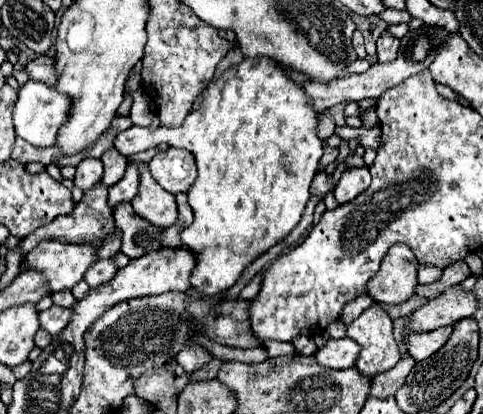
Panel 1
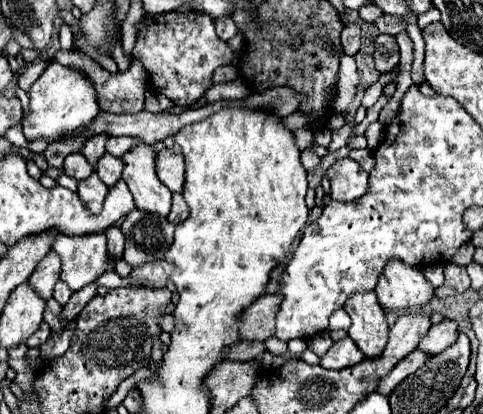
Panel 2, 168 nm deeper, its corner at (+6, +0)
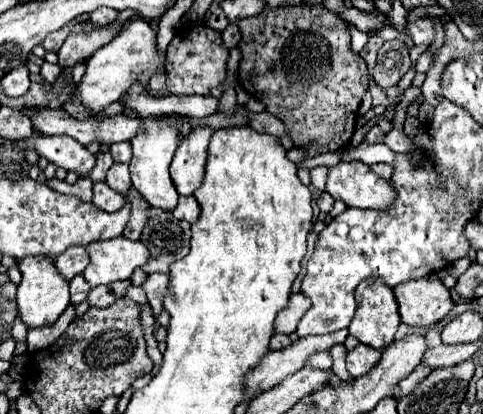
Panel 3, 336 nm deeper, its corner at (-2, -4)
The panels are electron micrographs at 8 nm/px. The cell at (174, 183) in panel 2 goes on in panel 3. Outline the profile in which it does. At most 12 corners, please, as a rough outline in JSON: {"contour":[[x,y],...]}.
{"contour":[[200,124],[176,148],[170,176],[178,194],[202,186],[214,128]]}

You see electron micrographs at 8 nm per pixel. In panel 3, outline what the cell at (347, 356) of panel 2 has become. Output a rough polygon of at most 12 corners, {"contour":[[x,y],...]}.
{"contour":[[358,344],[346,356],[354,378],[378,364],[382,350]]}

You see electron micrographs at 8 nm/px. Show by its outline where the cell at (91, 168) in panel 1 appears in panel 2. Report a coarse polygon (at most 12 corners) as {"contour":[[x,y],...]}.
{"contour":[[80,152],[66,156],[64,174],[86,180],[94,166]]}

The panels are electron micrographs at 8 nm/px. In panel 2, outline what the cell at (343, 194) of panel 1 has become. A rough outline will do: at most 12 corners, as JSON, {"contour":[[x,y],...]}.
{"contour":[[350,158],[328,168],[330,198],[352,202],[368,190],[368,172]]}

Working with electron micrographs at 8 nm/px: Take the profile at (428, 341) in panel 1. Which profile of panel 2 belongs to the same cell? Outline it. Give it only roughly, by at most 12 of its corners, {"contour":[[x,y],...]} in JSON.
{"contour":[[454,320],[432,324],[418,350],[434,356],[456,342]]}

